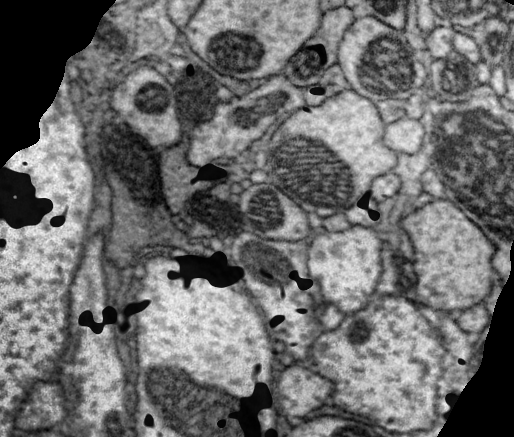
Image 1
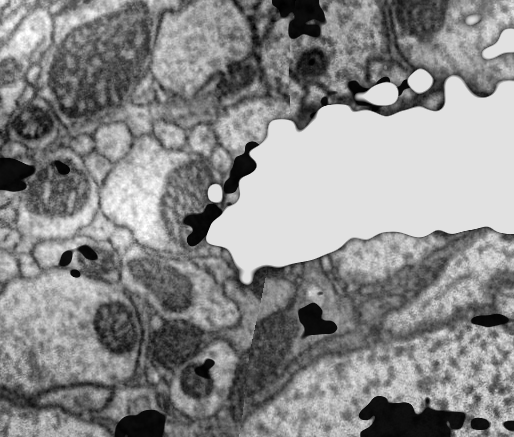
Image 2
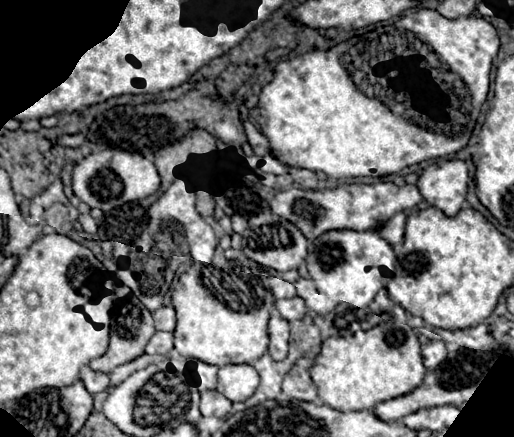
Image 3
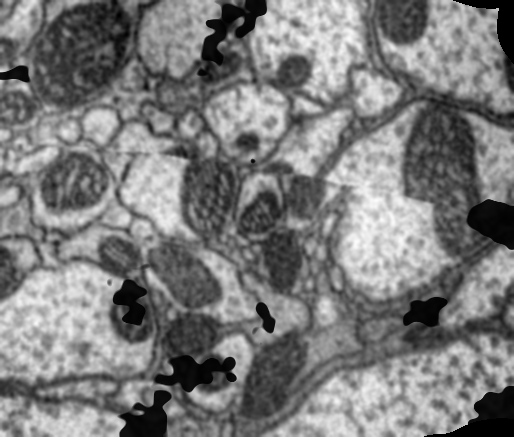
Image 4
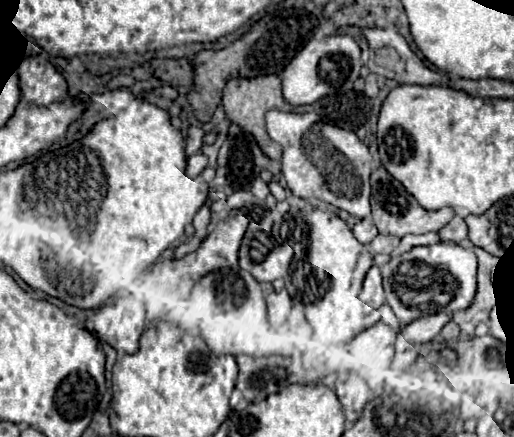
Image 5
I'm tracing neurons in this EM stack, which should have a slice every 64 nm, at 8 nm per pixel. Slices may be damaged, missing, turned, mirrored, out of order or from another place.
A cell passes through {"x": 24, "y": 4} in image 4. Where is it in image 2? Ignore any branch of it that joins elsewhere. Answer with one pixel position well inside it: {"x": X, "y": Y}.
{"x": 12, "y": 59}

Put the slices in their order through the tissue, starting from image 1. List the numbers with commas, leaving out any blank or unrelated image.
1, 2, 4, 3, 5

